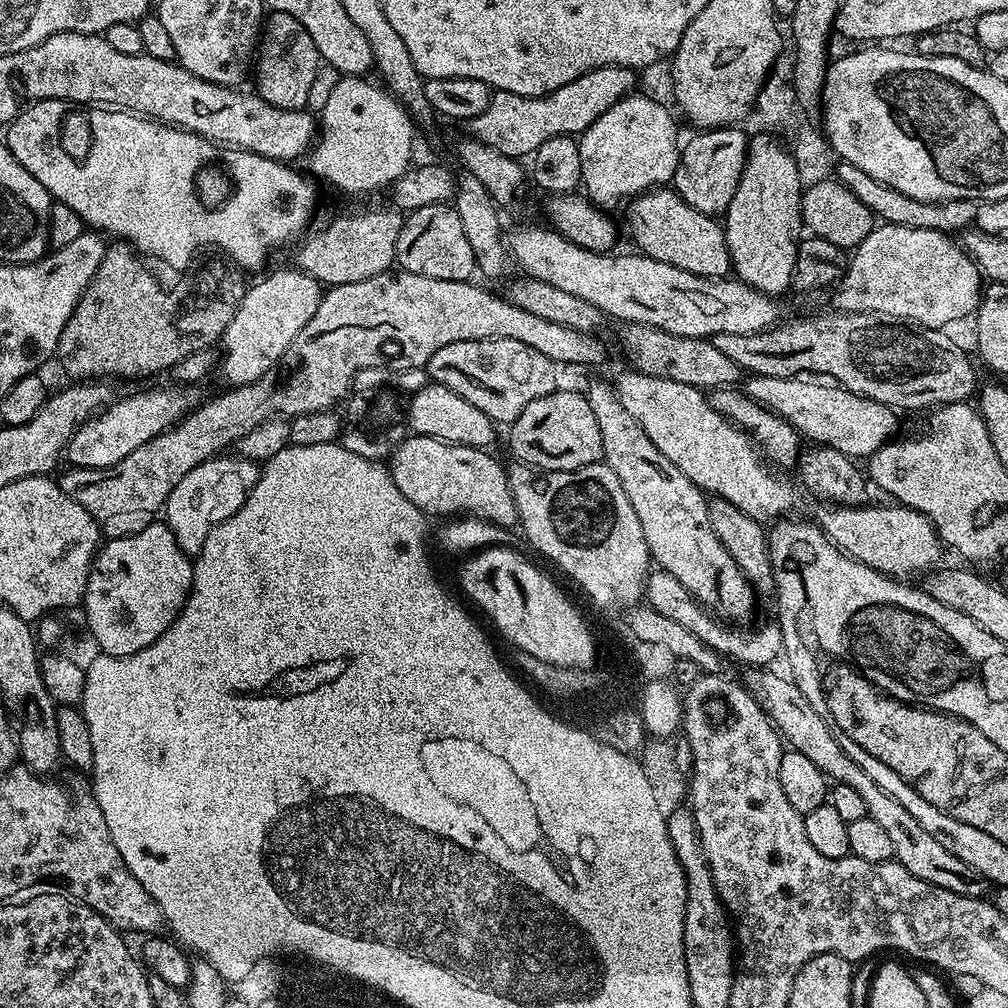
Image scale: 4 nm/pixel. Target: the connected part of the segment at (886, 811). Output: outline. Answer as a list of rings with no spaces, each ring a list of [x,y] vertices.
[[[752,666],[745,669],[742,683],[759,706],[767,713],[769,720],[775,725],[785,743],[798,753],[805,754],[814,766],[818,766],[828,779],[835,783],[851,786],[865,800],[867,816],[881,824],[895,850],[897,863],[906,867],[912,877],[930,882],[940,889],[948,889],[951,893],[981,899],[990,889],[989,881],[980,872],[973,870],[968,863],[962,862],[957,855],[950,853],[940,842],[901,803],[890,798],[888,794],[845,751],[838,746],[832,731],[826,722],[809,704],[802,694],[801,688],[787,675],[780,676],[773,669]]]

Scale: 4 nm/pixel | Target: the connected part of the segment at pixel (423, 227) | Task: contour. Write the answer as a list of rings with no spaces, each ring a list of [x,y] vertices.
[[[451,203],[422,206],[405,215],[404,225],[398,234],[396,264],[410,274],[422,274],[426,278],[442,278],[443,280],[471,281],[478,272],[474,251],[471,250],[469,239],[462,230],[461,218]]]

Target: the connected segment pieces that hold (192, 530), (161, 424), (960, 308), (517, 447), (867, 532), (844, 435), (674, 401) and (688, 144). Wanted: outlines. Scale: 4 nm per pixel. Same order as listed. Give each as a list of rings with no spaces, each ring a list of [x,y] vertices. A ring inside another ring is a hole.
[[[222,454],[200,463],[178,482],[168,495],[164,522],[175,536],[179,548],[189,556],[200,552],[216,524],[232,517],[245,504],[259,476],[259,465],[236,454]],[[232,455],[232,456],[228,456]]]
[[[171,386],[172,388],[152,388],[149,392],[136,392],[125,400],[117,399],[107,408],[96,413],[92,419],[77,430],[66,449],[66,460],[77,468],[109,468],[126,454],[138,450],[138,446],[146,446],[150,438],[159,432],[167,432],[169,428],[180,423],[194,408],[200,407],[202,395],[196,386]]]
[[[881,223],[879,226],[873,227],[871,234],[864,239],[851,253],[847,268],[844,269],[844,276],[841,278],[838,290],[833,291],[832,304],[833,309],[841,312],[877,312],[880,316],[886,316],[894,320],[903,320],[914,324],[921,324],[923,328],[939,328],[947,329],[947,324],[952,324],[955,320],[960,320],[963,316],[971,317],[976,309],[980,306],[982,299],[982,273],[976,261],[968,255],[967,251],[959,243],[956,244],[951,235],[947,232],[939,232],[938,230],[910,230],[906,226],[894,226],[893,224]]]
[[[557,390],[546,394],[542,398],[534,398],[522,414],[507,429],[508,448],[516,455],[515,459],[529,468],[540,468],[543,472],[557,472],[558,470],[578,470],[582,466],[597,463],[603,457],[602,434],[598,430],[598,422],[594,418],[594,410],[590,410],[590,402],[583,391],[563,392]]]
[[[828,506],[818,517],[818,523],[837,548],[847,552],[852,559],[878,570],[883,576],[919,577],[933,571],[941,563],[942,541],[927,516],[903,506],[868,507]]]
[[[752,374],[743,381],[742,391],[754,403],[761,404],[775,416],[781,416],[805,441],[812,440],[808,442],[816,446],[842,450],[842,454],[853,458],[872,456],[883,444],[889,443],[897,435],[897,409],[889,404],[874,402],[865,396],[854,394],[835,382],[821,382],[816,378],[805,378],[803,375]]]
[[[627,370],[614,380],[616,397],[622,406],[626,406],[635,420],[642,426],[646,438],[690,478],[701,492],[709,497],[720,497],[733,503],[743,514],[761,522],[772,522],[783,517],[792,508],[796,500],[796,492],[766,463],[761,451],[752,442],[747,432],[741,432],[732,421],[728,420],[718,410],[714,410],[709,397],[694,385],[682,385],[670,378],[658,378],[650,374],[642,374],[635,370]]]
[[[725,126],[697,131],[688,141],[683,141],[680,149],[680,161],[672,176],[674,191],[694,210],[716,218],[727,212],[734,190],[744,173],[746,155],[746,135],[743,127]]]

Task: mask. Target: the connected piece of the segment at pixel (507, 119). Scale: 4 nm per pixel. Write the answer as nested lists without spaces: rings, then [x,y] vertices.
[[[595,68],[582,74],[574,82],[554,90],[548,96],[519,96],[509,92],[493,91],[488,108],[482,110],[482,114],[478,114],[473,120],[467,121],[467,135],[507,156],[531,157],[532,153],[538,150],[538,146],[542,146],[542,142],[546,142],[554,136],[575,137],[577,134],[585,132],[607,108],[635,89],[632,87],[636,84],[636,76],[637,73],[631,68]]]

